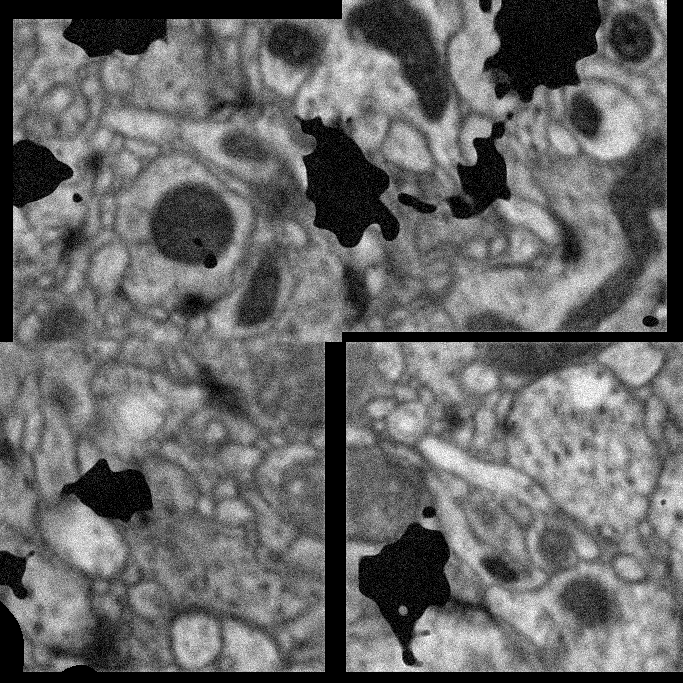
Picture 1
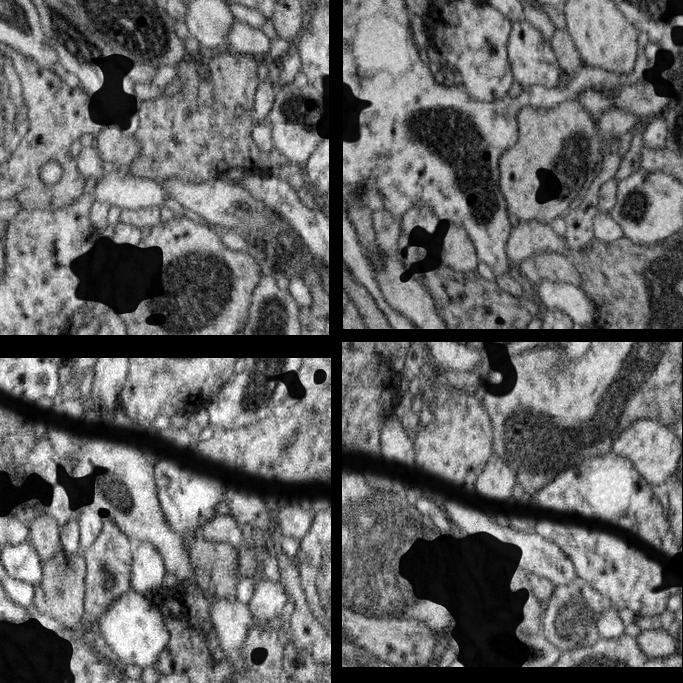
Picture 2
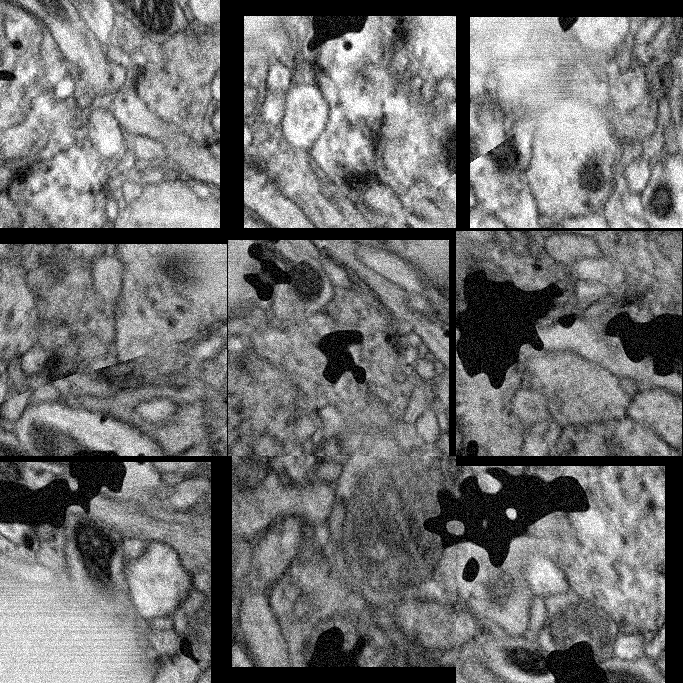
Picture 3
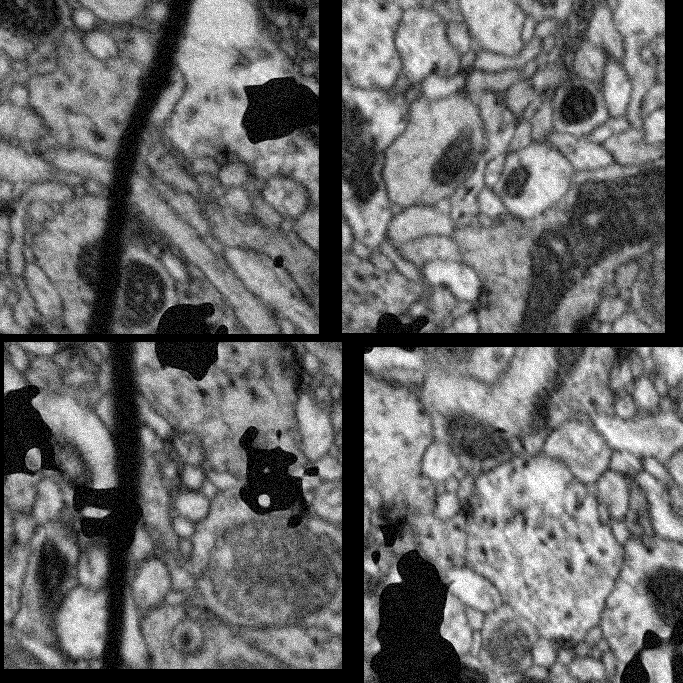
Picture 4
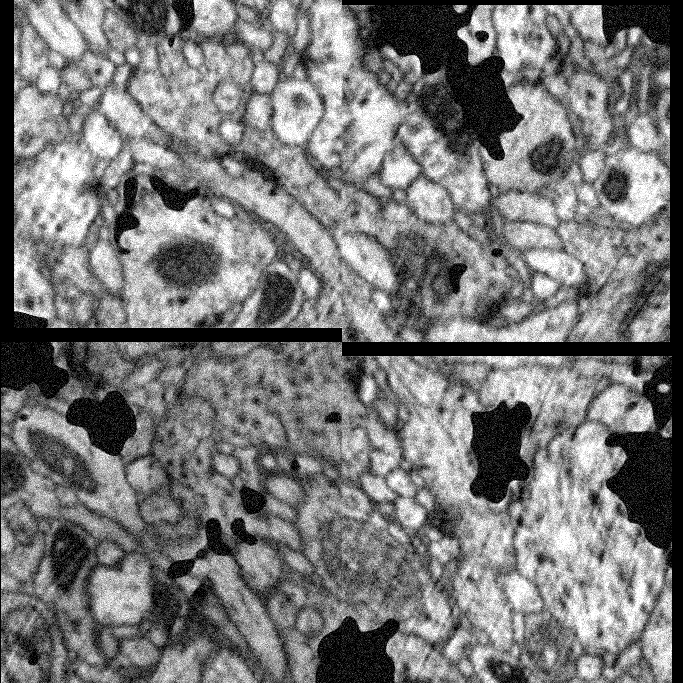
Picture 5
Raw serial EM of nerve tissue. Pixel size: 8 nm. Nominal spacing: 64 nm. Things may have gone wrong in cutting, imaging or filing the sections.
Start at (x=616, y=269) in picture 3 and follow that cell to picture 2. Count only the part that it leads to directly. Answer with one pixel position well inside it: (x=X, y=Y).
(x=568, y=297)

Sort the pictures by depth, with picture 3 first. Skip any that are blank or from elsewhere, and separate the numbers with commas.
3, 5, 4, 2, 1

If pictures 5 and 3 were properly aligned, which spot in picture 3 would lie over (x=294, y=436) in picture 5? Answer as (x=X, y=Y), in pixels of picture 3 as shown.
(x=346, y=420)

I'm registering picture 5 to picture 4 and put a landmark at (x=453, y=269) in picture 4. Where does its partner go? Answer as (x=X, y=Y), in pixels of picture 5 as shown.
(x=554, y=259)

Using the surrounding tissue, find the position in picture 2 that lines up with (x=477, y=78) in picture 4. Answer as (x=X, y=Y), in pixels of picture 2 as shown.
(x=583, y=92)

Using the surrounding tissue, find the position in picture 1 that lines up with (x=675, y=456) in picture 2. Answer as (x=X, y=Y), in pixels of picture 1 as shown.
(x=656, y=366)

